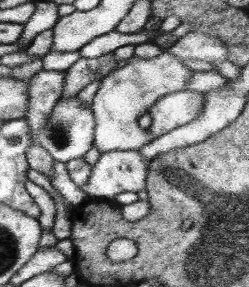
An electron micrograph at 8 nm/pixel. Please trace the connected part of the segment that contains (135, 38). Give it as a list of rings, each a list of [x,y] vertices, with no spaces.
[[[160,29],[149,32],[141,31],[135,34],[122,34],[116,31],[109,32],[109,34],[103,34],[103,36],[93,38],[89,44],[85,44],[85,46],[78,51],[78,56],[85,59],[101,58],[101,56],[105,56],[105,54],[114,53],[122,46],[151,42],[162,33]]]

